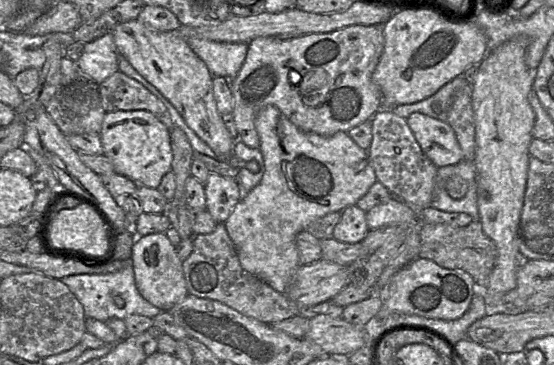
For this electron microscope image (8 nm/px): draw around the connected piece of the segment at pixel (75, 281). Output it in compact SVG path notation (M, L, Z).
M130 261L123 262L123 267L114 273L78 274L66 276L60 279L68 286L81 303L86 318L93 318L106 322L111 318L124 320L132 314L153 318L162 312L159 308L149 303L140 295L135 285L132 264Z

